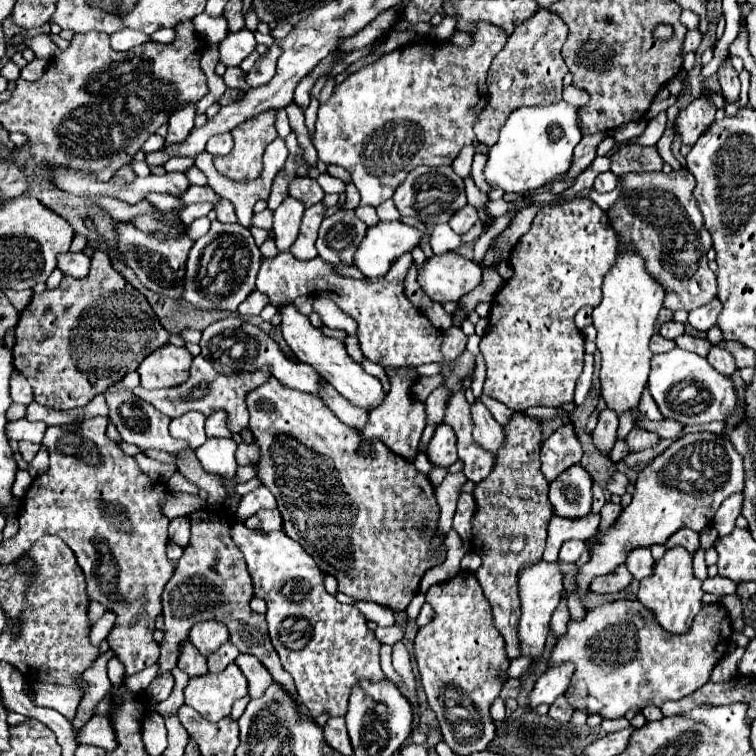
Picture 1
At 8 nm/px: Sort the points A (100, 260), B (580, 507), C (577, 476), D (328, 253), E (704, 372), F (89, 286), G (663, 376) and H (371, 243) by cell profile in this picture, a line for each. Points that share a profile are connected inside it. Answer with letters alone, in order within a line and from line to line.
A F
B C
D
E G
H

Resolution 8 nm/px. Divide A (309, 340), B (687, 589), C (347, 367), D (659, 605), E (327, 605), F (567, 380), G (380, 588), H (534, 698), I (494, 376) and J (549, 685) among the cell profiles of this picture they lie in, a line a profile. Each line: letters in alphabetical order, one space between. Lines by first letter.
A C
B D
E
F I
G
H J

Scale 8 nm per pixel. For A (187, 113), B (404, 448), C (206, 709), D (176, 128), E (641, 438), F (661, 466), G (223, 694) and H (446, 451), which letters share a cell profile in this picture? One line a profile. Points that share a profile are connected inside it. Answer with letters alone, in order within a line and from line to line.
A D
B
C G
E
F
H

